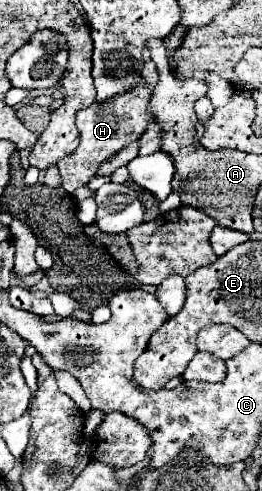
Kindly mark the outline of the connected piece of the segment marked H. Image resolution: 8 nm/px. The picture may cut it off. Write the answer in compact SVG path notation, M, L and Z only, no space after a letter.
M139 81L133 89L119 93L103 103L93 103L87 109L81 109L77 113L77 129L79 129L79 147L57 161L57 169L63 179L63 189L67 193L73 193L77 187L87 185L87 181L95 175L97 167L109 159L109 155L115 155L119 149L123 149L129 141L137 141L149 127L149 113L147 103L151 99L151 89L145 81Z

